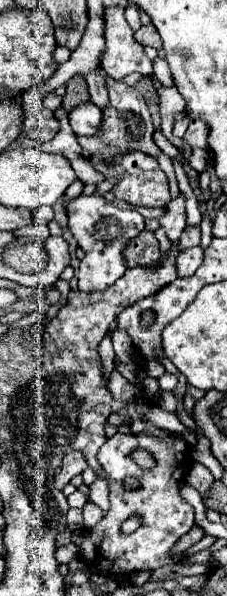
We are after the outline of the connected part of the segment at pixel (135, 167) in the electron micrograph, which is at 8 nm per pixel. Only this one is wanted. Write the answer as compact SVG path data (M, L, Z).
M128 152L122 158L118 156L118 162L106 164L100 158L90 160L98 172L102 172L106 178L118 178L118 186L112 190L116 198L130 202L132 206L166 206L170 202L170 192L168 192L168 178L158 166L158 160L142 154L142 152Z

